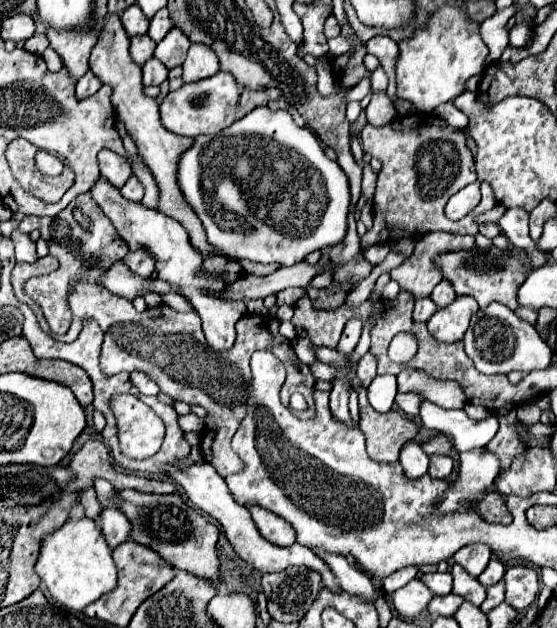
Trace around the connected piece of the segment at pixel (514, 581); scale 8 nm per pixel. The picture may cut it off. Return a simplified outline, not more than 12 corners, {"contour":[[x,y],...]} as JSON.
{"contour":[[529,566],[507,568],[505,602],[525,610],[539,594]]}

